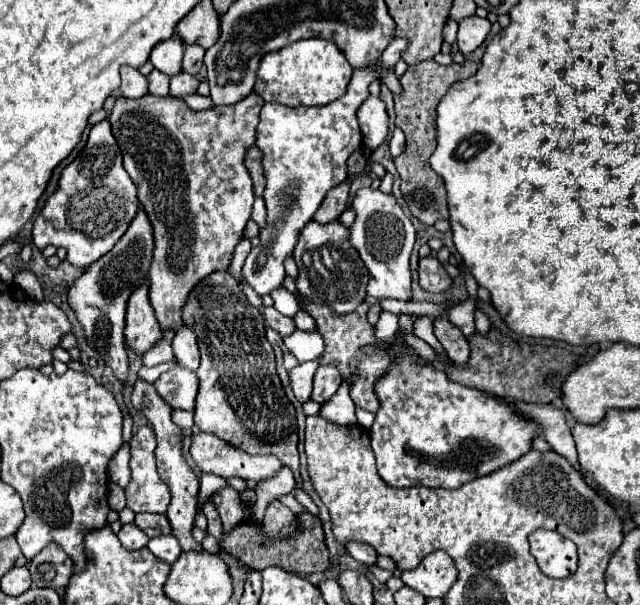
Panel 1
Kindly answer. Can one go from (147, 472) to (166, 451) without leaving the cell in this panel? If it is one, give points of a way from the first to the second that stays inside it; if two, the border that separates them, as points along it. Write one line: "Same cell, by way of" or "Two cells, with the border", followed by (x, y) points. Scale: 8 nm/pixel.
Two cells, with the border (149, 425), (153, 427), (156, 434), (156, 448), (154, 451), (156, 467), (161, 480), (165, 481), (171, 493), (171, 503), (166, 513)

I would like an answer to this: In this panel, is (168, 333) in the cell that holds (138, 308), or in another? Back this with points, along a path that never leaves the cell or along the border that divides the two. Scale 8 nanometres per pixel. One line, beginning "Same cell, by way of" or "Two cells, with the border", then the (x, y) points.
Two cells, with the border (143, 355), (145, 352), (147, 352), (147, 350), (150, 350), (161, 339), (162, 328)

